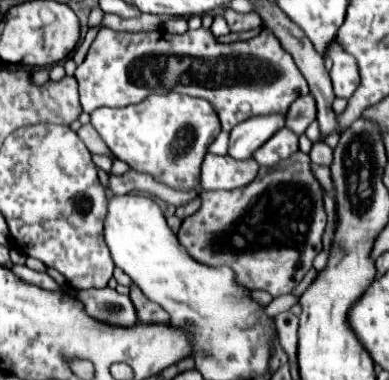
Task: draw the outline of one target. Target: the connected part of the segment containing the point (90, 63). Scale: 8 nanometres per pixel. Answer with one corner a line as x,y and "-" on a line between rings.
104,27
90,45
86,59
76,67
74,77
80,85
80,105
84,113
92,113
98,107
140,103
148,95
158,95
160,87
170,87
182,95
208,99
224,131
234,129
254,115
286,113
300,95
310,93
292,55
282,49
270,29
262,29
262,33
250,41
224,45
204,27
196,31
188,29
174,37
166,31
118,33

